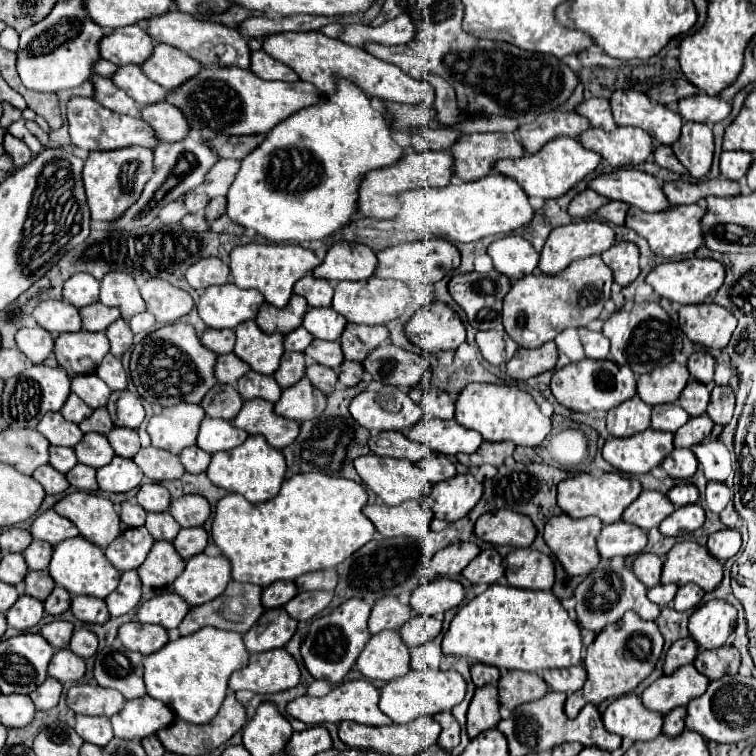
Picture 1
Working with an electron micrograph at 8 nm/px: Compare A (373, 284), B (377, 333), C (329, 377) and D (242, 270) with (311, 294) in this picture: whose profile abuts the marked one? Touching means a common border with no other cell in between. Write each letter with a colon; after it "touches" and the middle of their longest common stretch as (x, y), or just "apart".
A: touches (333, 294)
B: apart
C: apart
D: touches (298, 280)

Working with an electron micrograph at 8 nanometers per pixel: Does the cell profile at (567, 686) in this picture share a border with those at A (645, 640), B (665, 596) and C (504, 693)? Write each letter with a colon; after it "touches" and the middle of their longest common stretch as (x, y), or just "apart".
A: touches (583, 683)
B: apart
C: touches (545, 681)

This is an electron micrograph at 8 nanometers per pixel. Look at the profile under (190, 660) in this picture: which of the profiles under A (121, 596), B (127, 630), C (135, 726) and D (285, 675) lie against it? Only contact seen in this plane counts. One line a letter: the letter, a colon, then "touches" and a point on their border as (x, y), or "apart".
A: apart
B: touches (157, 650)
C: touches (163, 702)
D: touches (237, 670)

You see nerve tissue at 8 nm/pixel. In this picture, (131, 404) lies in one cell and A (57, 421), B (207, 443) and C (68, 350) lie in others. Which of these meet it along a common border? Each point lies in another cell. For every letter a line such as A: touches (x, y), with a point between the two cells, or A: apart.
A: apart
B: apart
C: apart

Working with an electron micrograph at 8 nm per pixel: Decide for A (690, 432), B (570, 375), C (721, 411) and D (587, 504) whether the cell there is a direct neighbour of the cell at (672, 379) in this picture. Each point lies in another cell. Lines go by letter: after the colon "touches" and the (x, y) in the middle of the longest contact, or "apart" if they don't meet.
A: apart
B: touches (636, 384)
C: apart
D: apart

